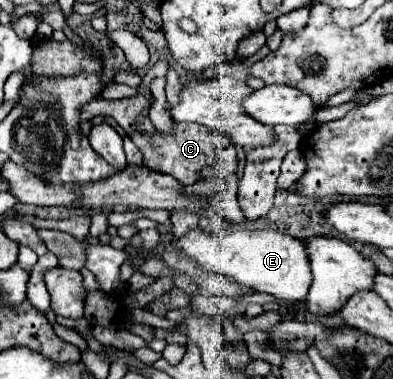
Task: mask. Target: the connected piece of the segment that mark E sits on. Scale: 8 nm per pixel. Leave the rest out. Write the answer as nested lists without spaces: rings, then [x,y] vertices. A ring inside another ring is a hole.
[[[232,226],[218,236],[210,236],[196,228],[190,230],[178,242],[178,246],[188,258],[196,260],[200,266],[228,274],[228,278],[236,280],[244,288],[272,294],[278,300],[298,300],[298,302],[306,300],[312,282],[306,242],[292,238],[290,234],[278,230],[246,230],[242,226]]]

